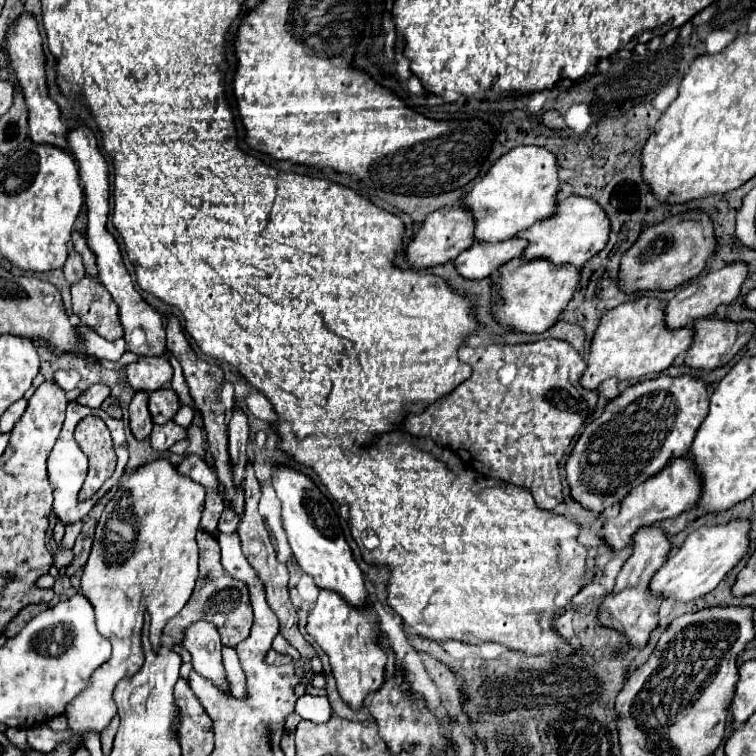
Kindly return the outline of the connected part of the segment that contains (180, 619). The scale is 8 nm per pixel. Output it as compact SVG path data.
M206 535L208 539L200 541L198 539L198 547L204 551L200 551L200 575L194 587L192 597L188 599L188 603L184 605L184 609L168 621L168 625L164 627L166 635L176 637L176 641L182 639L182 631L198 621L198 619L210 619L222 637L222 645L224 647L236 647L240 641L246 639L246 635L250 633L250 623L252 623L252 611L250 611L250 599L246 595L246 587L242 587L242 583L238 583L238 579L234 579L228 571L224 571L224 567L220 565L220 547L218 541L212 539L210 535Z

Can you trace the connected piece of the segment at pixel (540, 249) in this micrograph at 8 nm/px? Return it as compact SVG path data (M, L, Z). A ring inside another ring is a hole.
M570 195L564 201L556 203L556 211L548 219L542 219L532 227L528 227L526 231L520 231L518 237L528 241L528 247L522 253L524 259L542 257L542 259L550 259L554 265L570 263L580 269L592 255L604 249L608 241L608 233L610 233L610 221L604 215L602 207L598 207L594 199Z

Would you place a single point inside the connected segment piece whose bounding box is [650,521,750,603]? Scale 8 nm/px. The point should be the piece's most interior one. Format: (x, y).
(710, 552)

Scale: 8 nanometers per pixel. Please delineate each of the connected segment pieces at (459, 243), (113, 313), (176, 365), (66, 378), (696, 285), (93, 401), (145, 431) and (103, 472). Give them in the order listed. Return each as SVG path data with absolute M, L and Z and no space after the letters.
M458 207L438 209L424 219L422 227L408 241L406 261L414 267L436 267L456 259L472 243L474 239L470 239L470 219L466 219L466 211L458 211Z
M84 277L72 285L72 311L84 325L96 331L108 341L116 341L124 335L118 323L118 309L104 285L96 283L94 277Z
M170 352L167 355L167 359L170 363L172 363L174 370L172 380L170 381L170 387L176 392L182 405L194 407L193 400L189 394L188 386L186 385L183 377L180 363Z
M74 369L56 371L54 377L52 377L52 381L54 381L60 389L64 389L64 391L72 391L72 389L76 389L76 385L78 385L78 381L80 381L80 375L78 375L78 371L74 371Z
M732 263L732 265L726 265L718 271L706 273L698 279L692 279L688 287L684 287L676 297L672 297L668 301L666 311L664 311L664 325L668 329L680 329L680 327L690 325L696 319L712 317L718 305L728 305L728 303L738 301L738 293L740 293L744 279L746 279L746 271L748 271L748 267L744 263Z
M90 385L86 391L80 393L80 397L76 399L78 403L82 405L88 405L88 407L100 407L102 401L110 395L110 389L106 385Z
M138 391L132 397L132 403L130 403L130 429L132 429L132 435L138 441L148 439L148 435L152 431L152 419L150 419L150 413L146 411L146 393L144 391Z
M86 417L76 431L76 443L84 453L88 453L90 459L90 471L88 481L82 489L82 499L92 497L102 483L114 473L116 467L116 455L112 449L110 431L98 417Z

